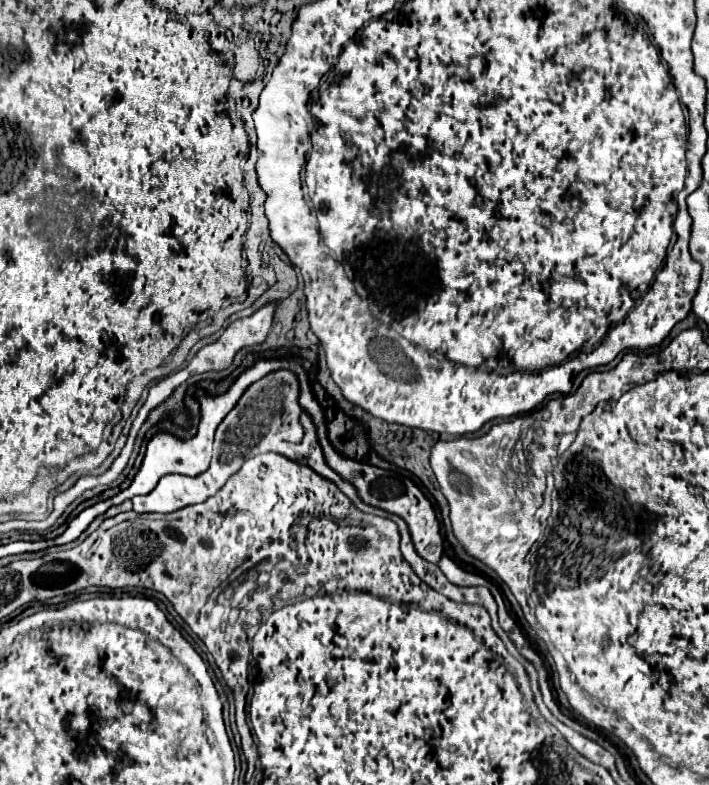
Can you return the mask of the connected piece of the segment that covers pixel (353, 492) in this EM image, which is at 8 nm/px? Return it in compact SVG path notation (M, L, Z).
M274 370L274 372L266 374L264 378L256 380L242 394L240 402L230 410L228 418L224 418L224 422L218 426L210 468L198 476L192 476L192 478L176 476L176 474L164 476L150 494L132 498L134 512L168 514L168 512L174 512L174 510L184 508L188 504L204 502L206 498L214 496L232 474L236 474L240 470L244 460L258 456L262 452L278 452L278 454L282 454L290 460L296 460L300 464L308 462L308 466L312 470L316 470L320 476L332 480L362 512L372 510L372 514L386 518L386 510L364 504L355 487L348 480L334 474L334 470L328 466L324 452L320 448L320 442L318 442L318 434L316 434L316 426L312 422L312 416L300 406L298 398L300 398L300 384L298 384L298 376L292 370Z

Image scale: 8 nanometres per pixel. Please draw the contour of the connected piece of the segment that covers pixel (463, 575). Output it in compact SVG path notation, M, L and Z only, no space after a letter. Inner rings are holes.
M444 556L438 566L440 566L440 570L446 574L446 578L448 578L452 584L458 584L458 586L488 586L488 588L494 586L488 578L484 578L484 576L480 576L480 574L474 574L474 572L462 570L462 568L460 568L452 558L448 558L448 556Z

